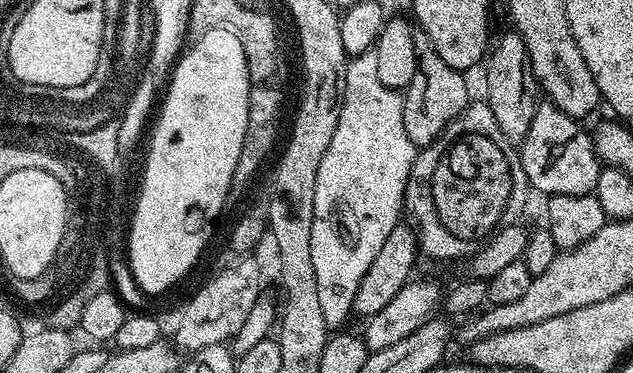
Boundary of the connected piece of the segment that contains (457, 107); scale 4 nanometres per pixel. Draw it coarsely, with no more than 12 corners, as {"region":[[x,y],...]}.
{"region":[[419,31],[403,93],[416,147],[467,108],[467,81]]}

